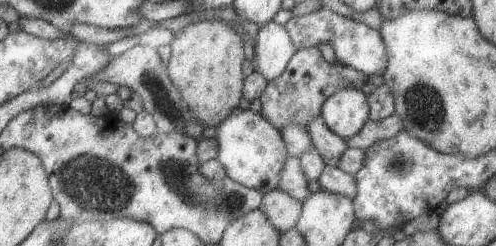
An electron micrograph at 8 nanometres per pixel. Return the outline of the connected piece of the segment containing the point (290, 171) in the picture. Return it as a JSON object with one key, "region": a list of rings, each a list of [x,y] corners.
{"region":[[[288,155],[282,164],[277,188],[302,203],[310,193],[308,182],[309,179],[303,172],[299,159]]]}

